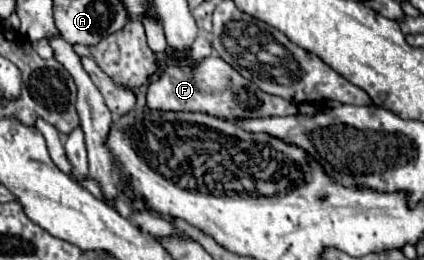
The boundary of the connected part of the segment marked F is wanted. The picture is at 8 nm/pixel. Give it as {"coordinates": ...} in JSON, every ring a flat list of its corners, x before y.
{"coordinates":[[206,57,194,69,180,69,168,65,148,87,148,107,158,111,202,111,220,119,250,119,250,117,276,117,296,115,294,103,264,93,252,81,246,81,234,67,220,57]]}

